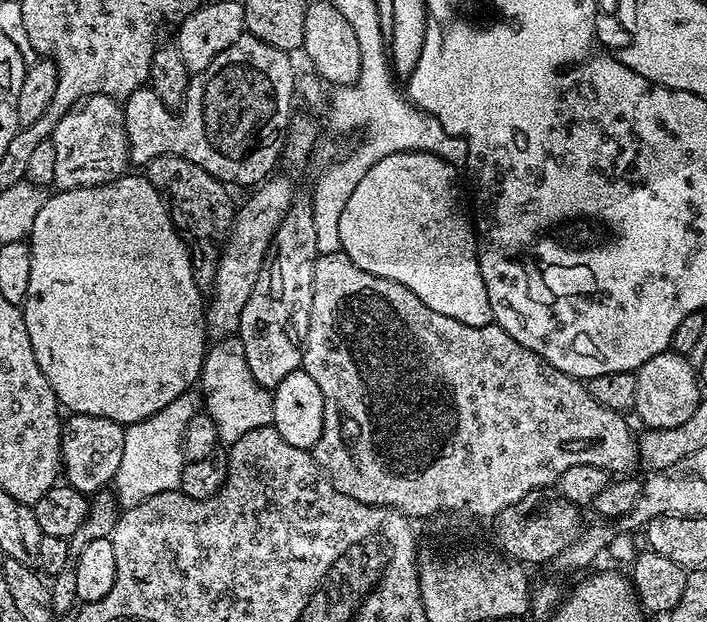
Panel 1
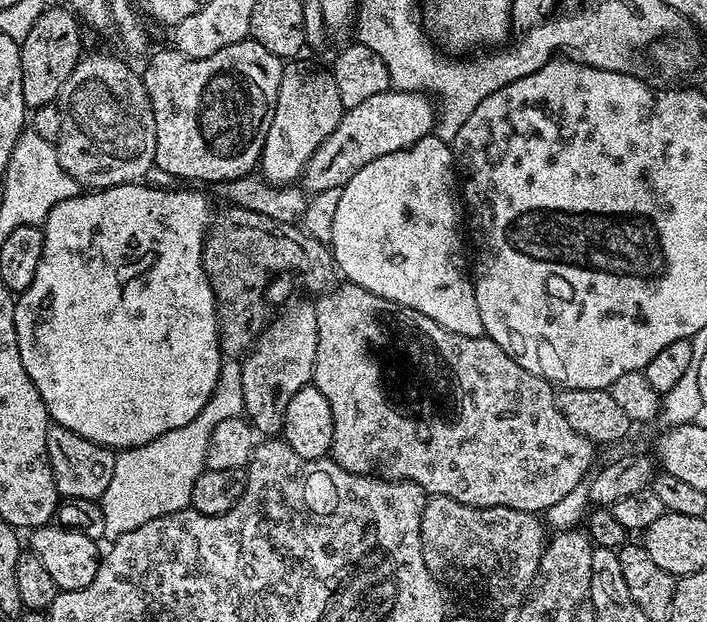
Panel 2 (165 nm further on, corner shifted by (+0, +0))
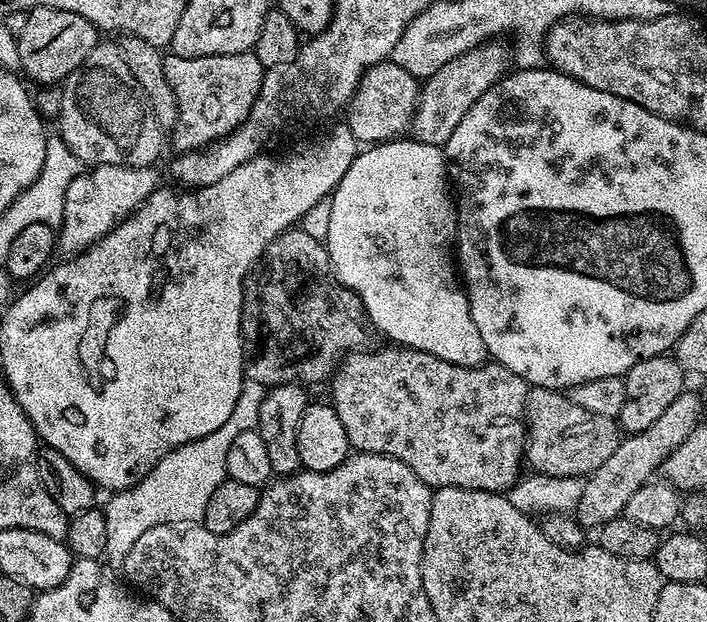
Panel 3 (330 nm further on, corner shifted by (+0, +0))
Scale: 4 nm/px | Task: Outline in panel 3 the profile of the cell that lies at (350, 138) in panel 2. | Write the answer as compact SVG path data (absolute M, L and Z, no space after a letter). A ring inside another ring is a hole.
M493 38L477 47L459 55L458 58L446 62L432 76L427 77L421 85L419 102L416 104L416 112L413 116L411 131L413 137L428 145L443 147L449 140L454 129L466 116L466 111L490 88L497 83L507 71L507 64L510 64L510 50L503 44L503 39Z

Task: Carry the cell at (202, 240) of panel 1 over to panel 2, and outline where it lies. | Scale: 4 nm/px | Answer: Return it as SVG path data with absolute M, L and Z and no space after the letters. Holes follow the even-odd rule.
M225 207L225 212L217 211L204 238L202 262L206 278L214 290L216 299L216 321L220 327L220 351L228 358L243 358L252 351L256 339L268 326L268 321L305 288L308 292L320 294L333 283L334 261L329 245L318 242L299 223L287 224L275 221L254 210Z

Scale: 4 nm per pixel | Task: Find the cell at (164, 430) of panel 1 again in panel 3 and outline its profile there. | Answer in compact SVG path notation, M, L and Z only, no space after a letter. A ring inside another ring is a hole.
M245 380L242 394L238 394L238 406L234 406L234 414L230 414L223 426L214 430L214 434L206 434L206 438L178 446L163 456L135 486L107 497L108 505L103 505L102 511L106 518L104 556L109 565L123 565L126 554L130 554L130 546L134 546L146 530L154 530L154 526L198 524L203 521L206 505L214 490L218 490L218 486L228 479L226 453L230 450L230 442L234 442L238 434L246 434L246 430L256 428L265 391L264 385Z

